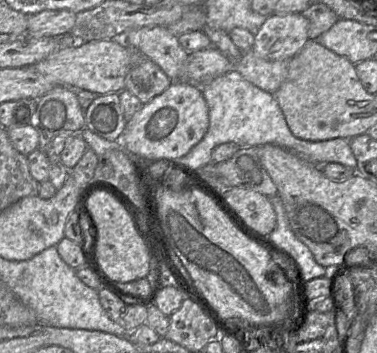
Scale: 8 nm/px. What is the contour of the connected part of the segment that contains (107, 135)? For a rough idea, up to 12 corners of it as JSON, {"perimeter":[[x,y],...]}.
{"perimeter":[[119,93],[98,95],[85,127],[109,141],[126,127]]}

